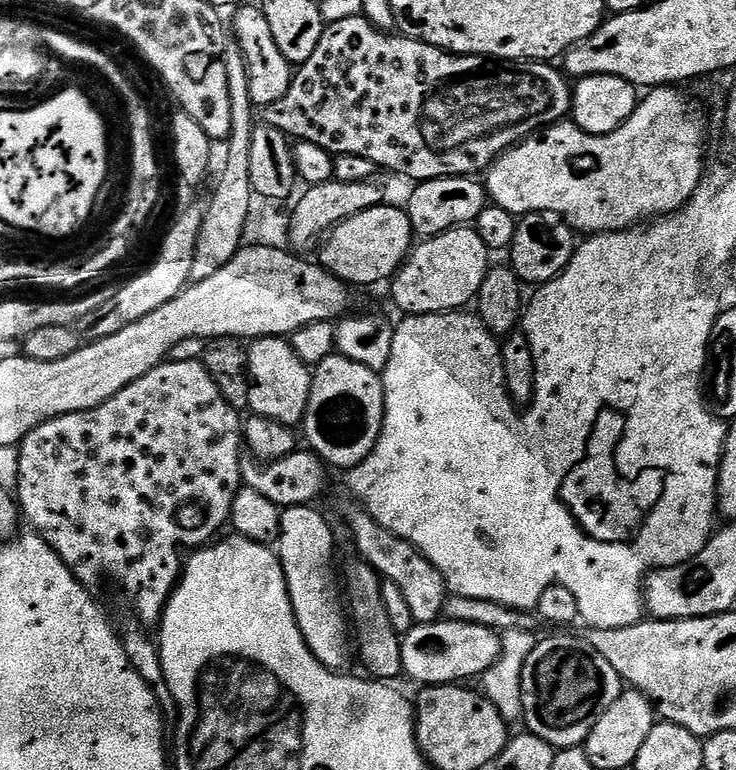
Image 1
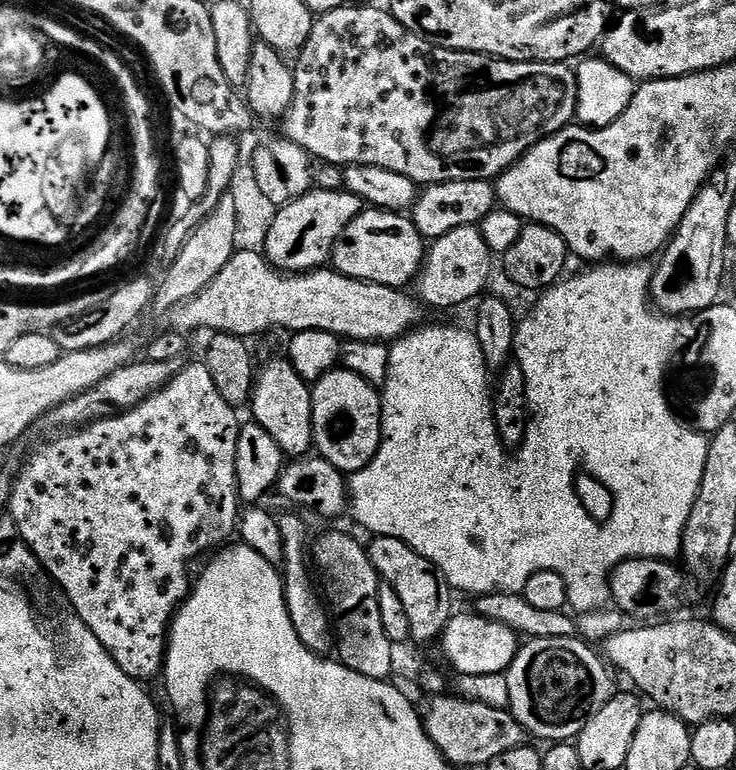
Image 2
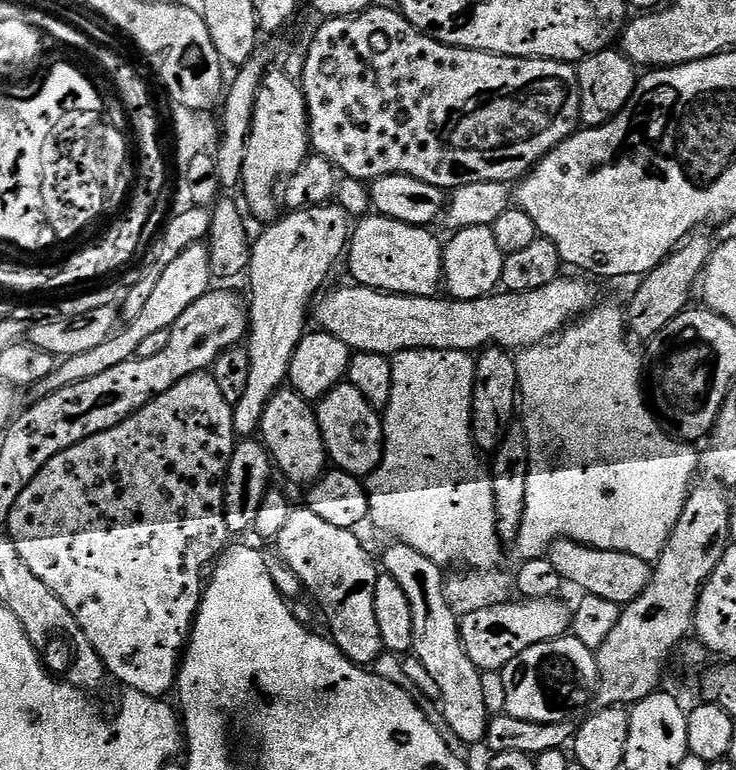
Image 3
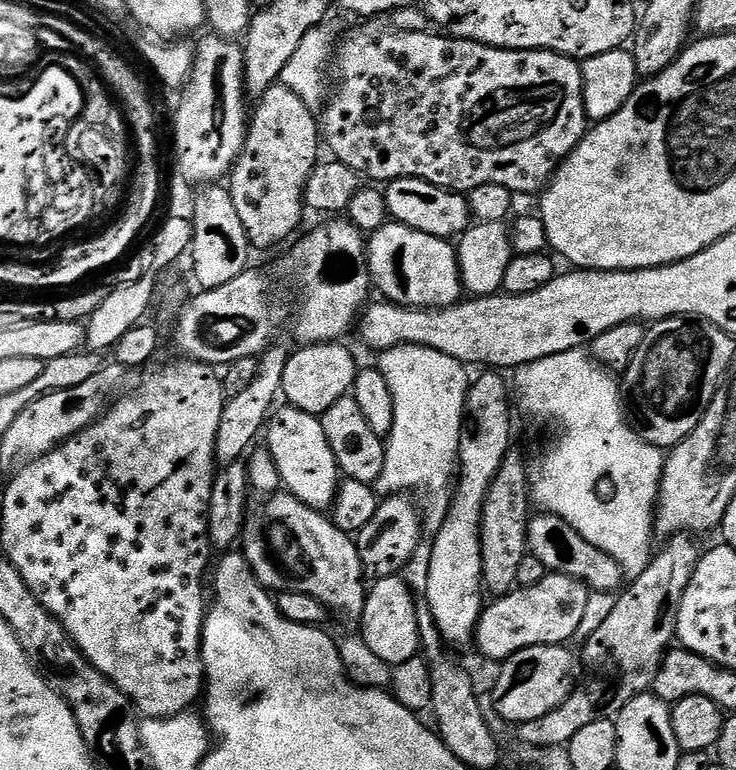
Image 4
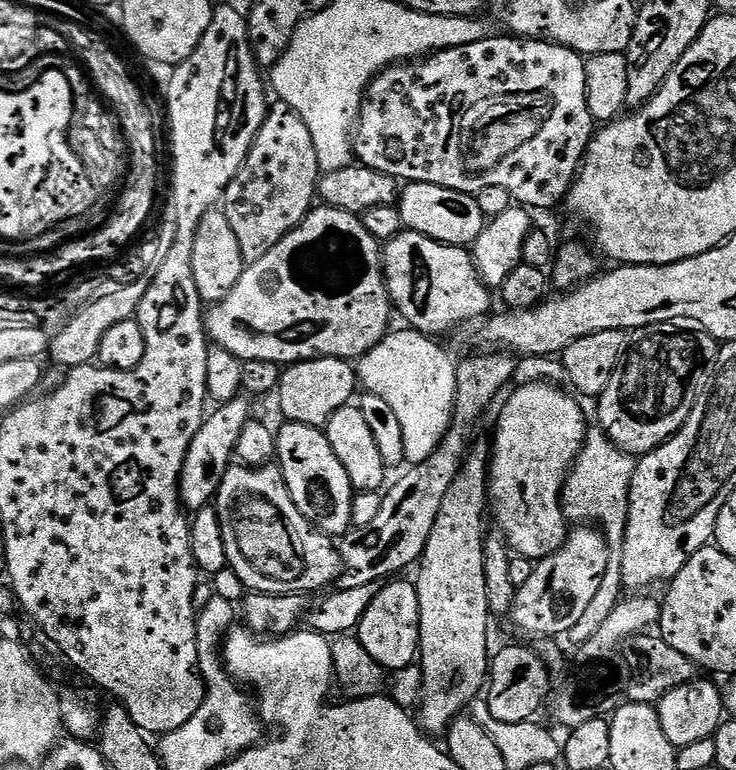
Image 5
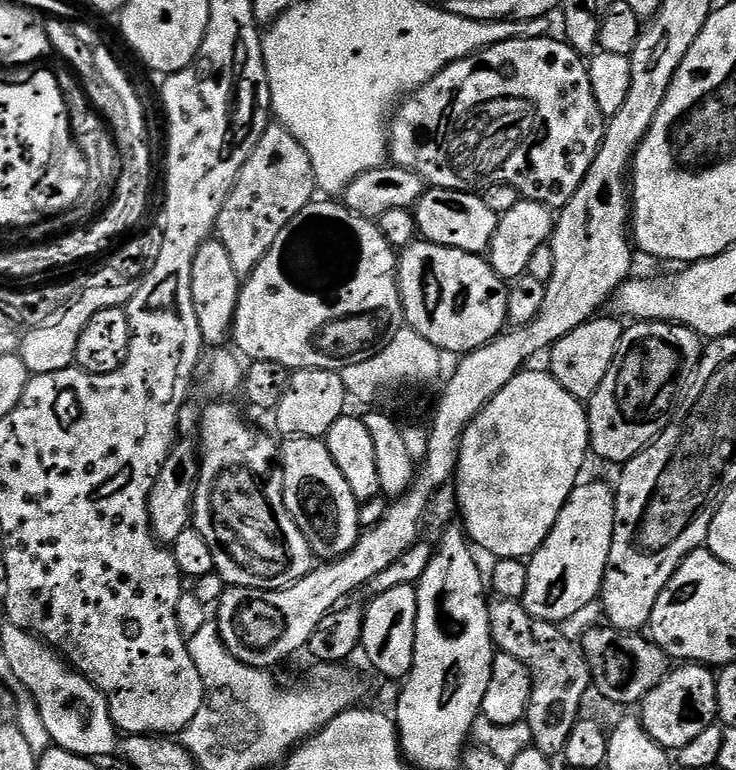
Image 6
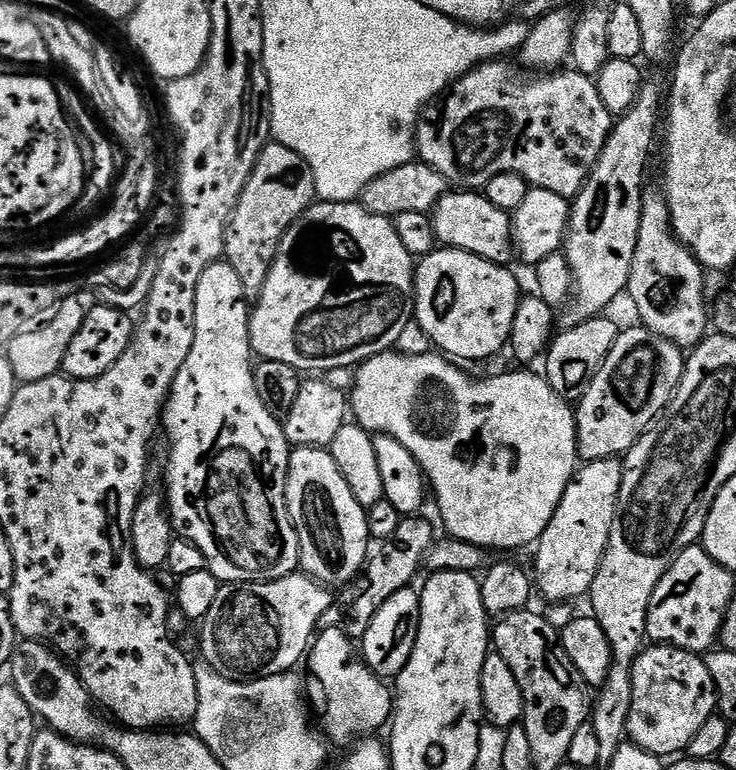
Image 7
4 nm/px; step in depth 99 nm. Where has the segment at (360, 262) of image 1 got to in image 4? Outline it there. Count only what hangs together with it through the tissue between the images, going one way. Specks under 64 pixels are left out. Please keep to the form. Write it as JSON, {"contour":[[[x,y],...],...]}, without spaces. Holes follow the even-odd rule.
{"contour":[[[389,222],[382,225],[366,240],[368,275],[372,277],[372,288],[380,291],[385,301],[400,304],[403,308],[448,308],[462,296],[458,252],[450,245],[448,240],[422,234],[422,230],[414,230],[405,224]]]}

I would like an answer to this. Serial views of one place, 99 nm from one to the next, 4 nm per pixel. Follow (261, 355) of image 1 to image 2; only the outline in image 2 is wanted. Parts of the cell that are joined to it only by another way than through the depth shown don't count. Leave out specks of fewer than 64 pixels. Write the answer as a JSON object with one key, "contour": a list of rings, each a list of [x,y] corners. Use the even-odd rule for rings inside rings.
{"contour":[[[281,358],[272,360],[259,369],[256,386],[252,389],[251,419],[267,430],[278,442],[285,457],[299,458],[309,455],[314,448],[312,437],[312,389],[309,381],[304,380],[294,368],[291,360]]]}

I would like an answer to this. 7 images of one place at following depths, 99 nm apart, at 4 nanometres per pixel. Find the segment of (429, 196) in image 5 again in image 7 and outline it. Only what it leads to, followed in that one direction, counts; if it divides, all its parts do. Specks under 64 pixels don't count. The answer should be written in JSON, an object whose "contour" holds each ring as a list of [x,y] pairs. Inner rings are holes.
{"contour":[[[449,190],[431,213],[432,225],[437,241],[441,245],[457,248],[483,260],[495,264],[511,265],[514,260],[514,241],[512,239],[512,216],[498,210],[494,202],[490,202],[476,190]]]}

